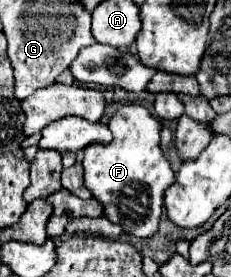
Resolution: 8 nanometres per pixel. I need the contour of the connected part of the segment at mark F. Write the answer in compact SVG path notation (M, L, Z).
M127 103L111 117L109 129L113 133L109 145L93 145L83 151L85 187L103 205L103 217L111 223L123 227L133 237L153 237L159 231L163 213L163 191L175 181L175 173L159 147L161 123L145 107Z

